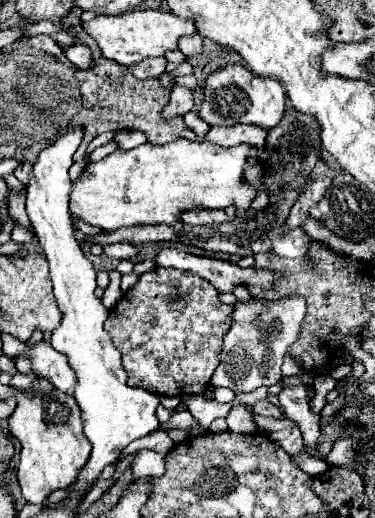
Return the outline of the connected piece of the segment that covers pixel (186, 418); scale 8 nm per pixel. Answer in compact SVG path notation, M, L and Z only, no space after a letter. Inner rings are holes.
M184 409L184 411L176 411L176 413L172 413L172 417L170 417L170 421L168 421L168 427L184 429L184 431L188 431L188 433L194 435L194 437L206 433L206 429L202 429L202 427L196 423L196 419L192 417L192 413L186 411L186 409Z

